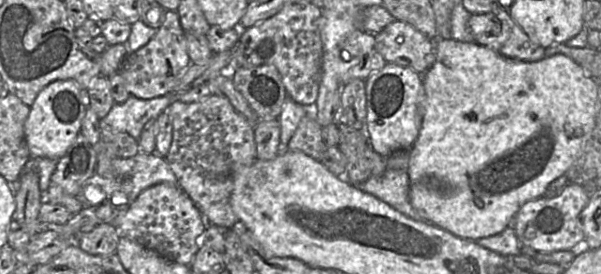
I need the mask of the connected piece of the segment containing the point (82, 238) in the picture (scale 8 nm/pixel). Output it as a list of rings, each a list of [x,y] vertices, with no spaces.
[[[100,224],[88,233],[78,232],[78,246],[90,255],[107,256],[116,253],[120,237],[111,224]]]

